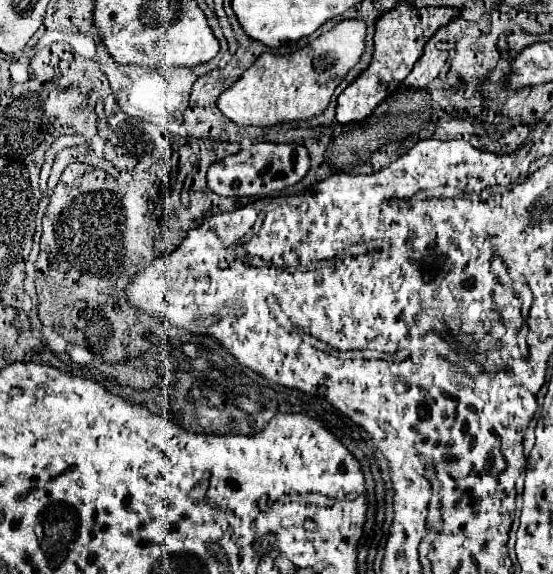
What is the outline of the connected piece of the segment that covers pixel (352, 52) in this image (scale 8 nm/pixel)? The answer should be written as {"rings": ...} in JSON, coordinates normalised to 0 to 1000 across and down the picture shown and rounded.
{"rings":[[[617,35],[595,56],[537,87],[533,94],[501,98],[472,94],[436,136],[410,153],[392,188],[403,202],[432,220],[494,220],[501,213],[555,209],[584,199],[595,174],[635,115],[646,111],[660,84],[660,42],[653,35]]]}

